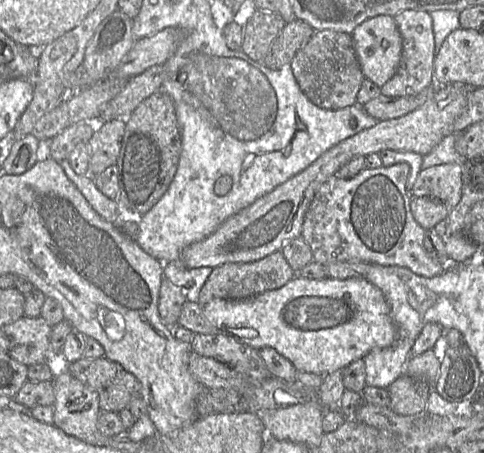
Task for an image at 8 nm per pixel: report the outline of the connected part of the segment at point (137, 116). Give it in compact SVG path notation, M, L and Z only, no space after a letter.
M154 93L142 101L125 119L125 131L116 162L119 180L117 203L123 203L134 214L146 214L160 200L172 182L178 168L181 150L181 133L174 103L166 94Z

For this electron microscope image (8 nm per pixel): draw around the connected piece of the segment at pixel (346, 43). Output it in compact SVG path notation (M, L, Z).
M333 30L316 31L290 63L293 75L304 95L325 110L338 110L357 103L357 94L365 79L352 35Z

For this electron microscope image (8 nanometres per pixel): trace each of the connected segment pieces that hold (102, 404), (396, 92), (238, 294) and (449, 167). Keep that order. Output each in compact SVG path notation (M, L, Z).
M106 357L81 358L67 365L63 365L58 371L67 370L80 382L94 389L98 394L100 411L118 413L140 396L137 378Z
M404 10L394 16L394 19L402 37L401 59L396 73L381 87L380 92L387 97L414 96L436 84L433 21L430 13L417 10Z
M281 251L251 263L226 263L213 268L200 290L198 304L203 306L214 299L244 300L252 298L283 287L295 277L295 273Z
M447 163L421 170L411 197L434 198L451 210L460 202L461 192L462 167L457 163Z

